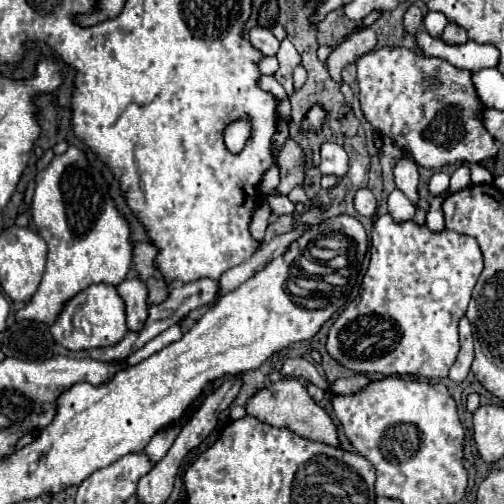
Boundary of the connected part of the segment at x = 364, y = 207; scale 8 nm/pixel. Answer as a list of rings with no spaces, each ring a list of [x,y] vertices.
[[[362,188],[356,192],[356,198],[354,198],[354,206],[356,206],[356,212],[362,214],[362,216],[372,216],[376,212],[376,198],[374,194],[368,190],[368,188]]]

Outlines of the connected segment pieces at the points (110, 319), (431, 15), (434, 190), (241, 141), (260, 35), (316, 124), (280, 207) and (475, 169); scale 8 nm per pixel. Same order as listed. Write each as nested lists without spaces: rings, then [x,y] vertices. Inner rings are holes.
[[[92,284],[80,294],[76,294],[60,312],[58,320],[50,326],[50,332],[58,344],[62,344],[68,350],[92,350],[102,346],[114,346],[118,344],[126,328],[126,310],[124,302],[116,292],[116,286],[110,284]]]
[[[428,12],[428,16],[424,18],[426,32],[430,36],[436,36],[436,38],[442,36],[442,30],[446,28],[446,24],[448,24],[448,20],[446,20],[446,16],[442,12]]]
[[[436,172],[436,174],[430,178],[430,182],[428,182],[430,194],[432,194],[432,196],[442,194],[442,192],[448,188],[448,178],[450,178],[448,172]]]
[[[240,120],[240,122],[232,122],[228,128],[226,128],[226,134],[224,134],[224,140],[226,140],[226,146],[230,152],[240,152],[246,144],[246,140],[250,138],[250,122],[248,120]]]
[[[252,28],[250,30],[250,42],[258,48],[258,50],[262,50],[266,56],[276,56],[276,52],[278,52],[278,48],[280,48],[280,42],[276,40],[276,36],[272,34],[272,30],[266,30],[266,28]]]
[[[320,104],[312,106],[312,110],[306,114],[304,118],[304,128],[314,128],[314,130],[320,130],[324,124],[324,108]]]
[[[270,194],[268,196],[268,204],[272,208],[274,214],[282,216],[282,214],[290,214],[294,212],[294,204],[288,200],[288,196],[280,196],[280,194]]]
[[[466,164],[466,166],[472,170],[472,184],[490,184],[494,180],[494,176],[480,164]]]

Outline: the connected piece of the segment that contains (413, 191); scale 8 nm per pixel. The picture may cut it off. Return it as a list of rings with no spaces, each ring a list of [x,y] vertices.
[[[398,160],[394,168],[396,188],[402,190],[414,204],[418,204],[418,166],[412,160]]]

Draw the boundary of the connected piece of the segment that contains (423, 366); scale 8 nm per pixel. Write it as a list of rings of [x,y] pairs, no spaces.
[[[390,214],[380,216],[372,228],[370,266],[362,280],[360,300],[352,308],[346,308],[332,324],[326,350],[354,372],[444,380],[458,356],[458,320],[466,314],[468,298],[480,272],[482,252],[474,238],[450,230],[434,234],[412,220],[398,224]]]

